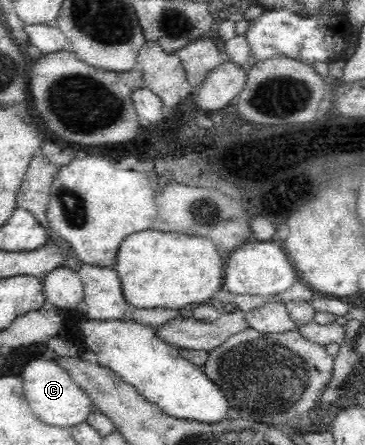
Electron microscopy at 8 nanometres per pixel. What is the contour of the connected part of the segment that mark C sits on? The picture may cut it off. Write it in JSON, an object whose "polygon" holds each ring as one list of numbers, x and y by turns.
{"polygon":[[29,356,21,370,22,387,24,396,33,414,46,425,72,427,86,422,87,415,91,412,92,400,75,380,55,360,45,360,43,356]]}

